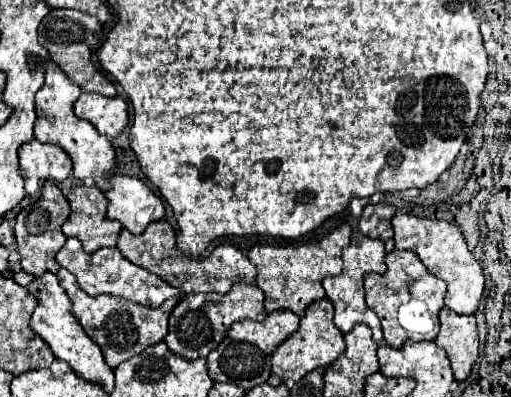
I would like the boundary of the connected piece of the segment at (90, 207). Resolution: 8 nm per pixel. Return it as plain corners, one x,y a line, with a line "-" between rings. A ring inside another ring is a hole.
76,186
68,194
72,214
64,222
62,230
70,238
82,240
86,252
96,252
104,246
116,246
122,226
116,220
106,216
108,200
106,196
94,186
-
88,188
88,190
78,190

